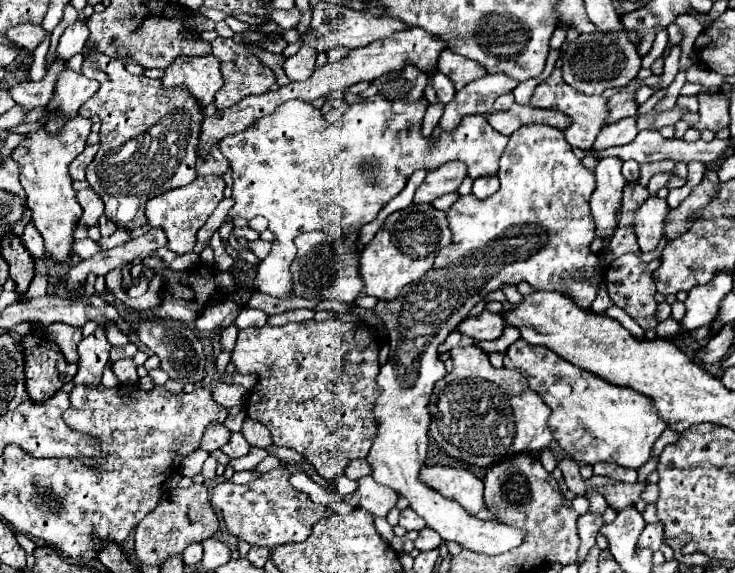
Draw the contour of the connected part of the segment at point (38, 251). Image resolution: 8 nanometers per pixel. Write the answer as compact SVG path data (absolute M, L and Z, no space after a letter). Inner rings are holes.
M34 222L26 224L26 230L22 234L22 244L26 246L26 250L38 258L38 256L44 256L44 244L42 244L42 236L38 236L38 230L34 228Z

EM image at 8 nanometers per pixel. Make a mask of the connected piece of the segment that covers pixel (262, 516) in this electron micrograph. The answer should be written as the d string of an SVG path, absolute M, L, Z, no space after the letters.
M278 466L244 486L224 480L216 484L212 492L212 504L220 508L226 528L248 544L274 548L288 542L302 542L310 536L314 522L330 516L332 512L325 506L314 504L308 494L292 488L288 476L290 474Z

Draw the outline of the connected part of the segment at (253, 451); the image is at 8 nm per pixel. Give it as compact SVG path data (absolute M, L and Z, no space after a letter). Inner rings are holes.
M250 448L250 452L246 454L246 456L242 456L242 458L234 458L232 460L232 468L236 470L236 472L240 472L240 470L254 470L264 458L268 456L268 452L266 450L262 450L262 448Z

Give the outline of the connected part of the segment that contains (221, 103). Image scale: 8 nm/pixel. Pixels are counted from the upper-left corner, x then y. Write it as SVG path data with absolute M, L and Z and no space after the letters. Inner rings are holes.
M218 36L212 42L212 54L220 60L220 64L222 64L220 68L222 68L222 76L224 76L224 86L214 96L214 104L218 110L230 108L232 104L240 102L244 96L268 92L276 84L274 72L266 64L262 64L244 44L236 44L232 38L220 38Z

